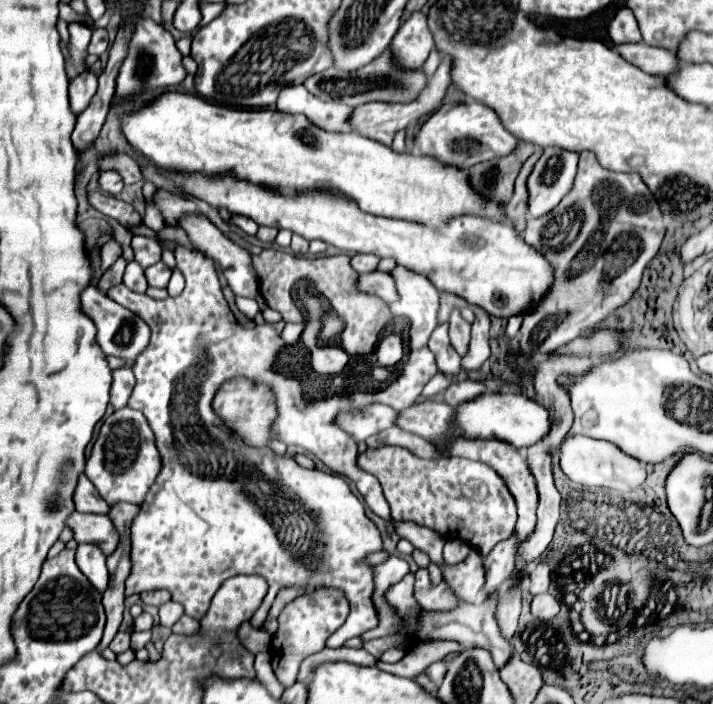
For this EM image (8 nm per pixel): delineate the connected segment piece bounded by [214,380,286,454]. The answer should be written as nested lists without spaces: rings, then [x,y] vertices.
[[[232,380],[224,384],[220,394],[216,394],[214,406],[218,414],[228,422],[228,426],[242,438],[242,442],[246,442],[248,446],[270,446],[274,452],[286,454],[286,444],[272,438],[270,434],[270,424],[276,418],[276,406],[270,388],[252,384],[248,380]]]

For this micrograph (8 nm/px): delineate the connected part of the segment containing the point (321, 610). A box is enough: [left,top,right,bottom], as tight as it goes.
[270,588,350,688]

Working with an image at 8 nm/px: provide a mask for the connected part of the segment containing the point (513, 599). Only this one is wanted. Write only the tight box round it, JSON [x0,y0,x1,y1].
[496,586,522,638]

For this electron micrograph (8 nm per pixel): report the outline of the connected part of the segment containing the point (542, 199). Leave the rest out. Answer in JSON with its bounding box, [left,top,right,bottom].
[528,146,580,218]

